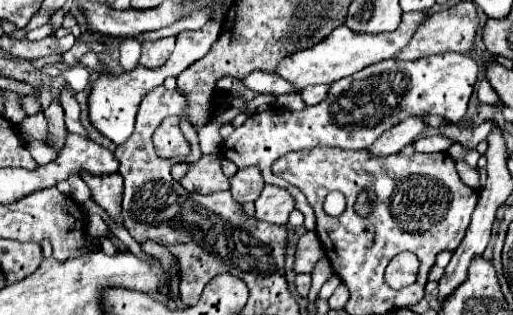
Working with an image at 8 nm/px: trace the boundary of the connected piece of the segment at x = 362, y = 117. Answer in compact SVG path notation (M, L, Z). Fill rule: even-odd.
M444 53L432 55L416 61L386 59L364 67L356 75L344 77L332 85L332 91L324 103L306 107L302 111L288 111L272 107L262 113L254 113L246 119L242 127L222 141L224 157L236 163L240 169L256 165L262 171L264 183L284 187L296 201L296 209L304 215L304 227L308 231L316 229L316 217L310 209L304 193L292 187L288 181L272 175L270 165L274 159L296 151L312 147L340 147L340 149L364 149L370 147L384 131L404 121L406 117L440 115L452 123L458 123L466 115L468 99L474 91L478 77L478 65L470 55ZM454 75L454 79L450 77Z

